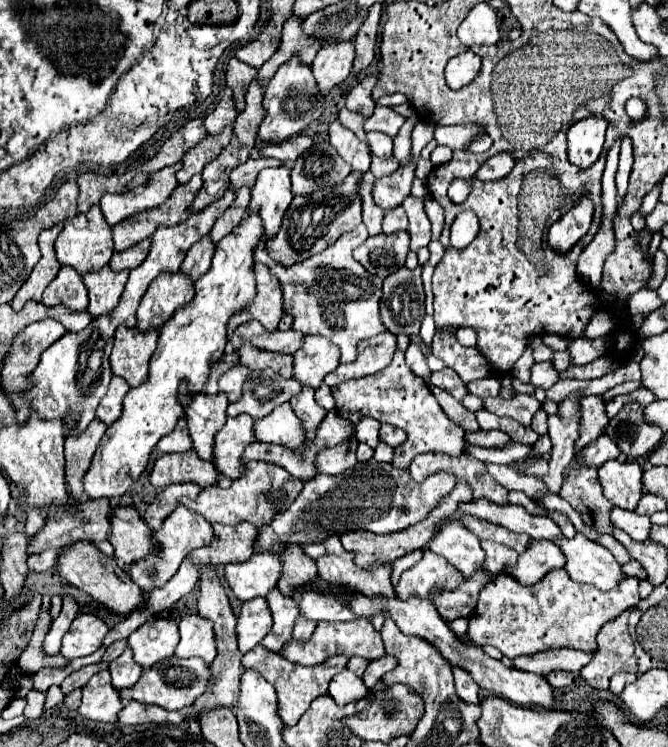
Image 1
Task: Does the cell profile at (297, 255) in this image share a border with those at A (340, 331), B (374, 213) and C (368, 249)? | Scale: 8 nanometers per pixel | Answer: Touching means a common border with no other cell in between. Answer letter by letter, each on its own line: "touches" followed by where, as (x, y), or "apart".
A: touches (309, 256)
B: touches (361, 202)
C: apart

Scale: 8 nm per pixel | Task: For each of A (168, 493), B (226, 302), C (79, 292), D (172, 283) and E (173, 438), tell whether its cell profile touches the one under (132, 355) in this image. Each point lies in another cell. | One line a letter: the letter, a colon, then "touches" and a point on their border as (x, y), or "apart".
A: apart
B: touches (149, 362)
C: apart
D: touches (146, 330)
E: apart

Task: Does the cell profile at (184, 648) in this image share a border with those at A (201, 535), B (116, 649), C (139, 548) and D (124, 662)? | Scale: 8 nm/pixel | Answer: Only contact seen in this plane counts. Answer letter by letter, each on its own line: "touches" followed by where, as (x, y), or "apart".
A: apart
B: apart
C: apart
D: apart

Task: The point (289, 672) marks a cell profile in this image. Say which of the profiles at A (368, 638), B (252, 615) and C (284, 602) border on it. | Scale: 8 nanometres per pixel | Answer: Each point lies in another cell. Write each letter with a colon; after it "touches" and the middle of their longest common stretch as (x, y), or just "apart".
A: touches (315, 664)
B: touches (251, 650)
C: touches (269, 650)

